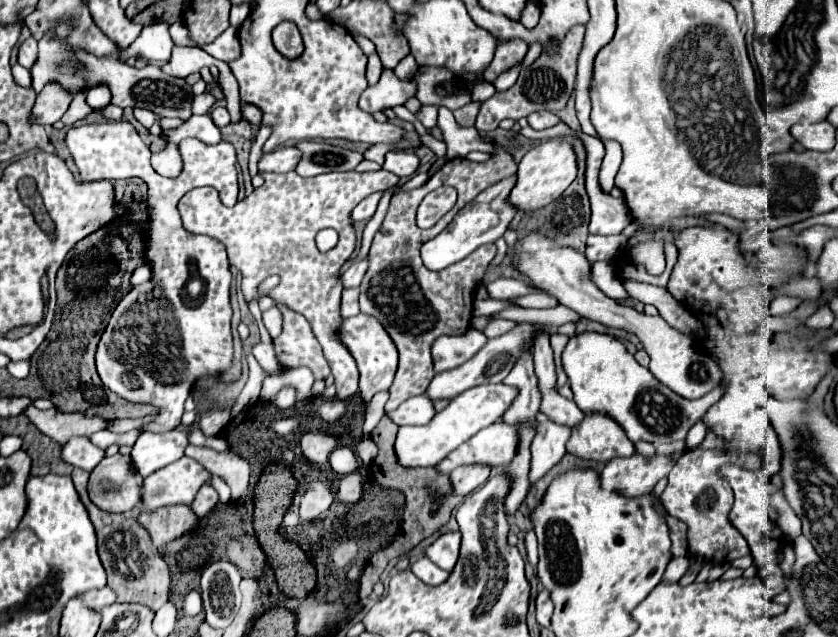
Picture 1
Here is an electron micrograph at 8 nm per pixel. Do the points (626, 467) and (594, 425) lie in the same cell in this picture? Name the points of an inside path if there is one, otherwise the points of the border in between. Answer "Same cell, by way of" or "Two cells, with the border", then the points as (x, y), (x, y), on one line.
Two cells, with the border (607, 463), (610, 463), (610, 461), (614, 459), (620, 459), (620, 457), (628, 458), (634, 456), (636, 455), (636, 453)

